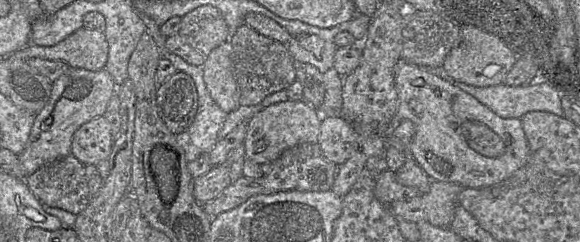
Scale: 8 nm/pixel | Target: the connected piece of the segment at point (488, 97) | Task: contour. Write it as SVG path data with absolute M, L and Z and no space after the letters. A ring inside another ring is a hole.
M442 66L422 68L428 70L429 72L439 76L440 78L472 95L479 102L487 106L490 110L492 110L501 118L521 118L526 113L529 113L531 111L547 111L557 116L564 116L561 105L562 94L551 83L547 81L540 83L529 83L520 86L508 86L505 84L499 84L489 87L476 87L455 80L445 72Z

